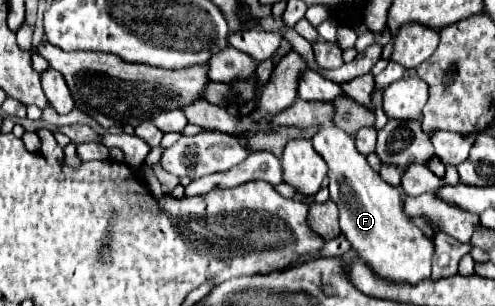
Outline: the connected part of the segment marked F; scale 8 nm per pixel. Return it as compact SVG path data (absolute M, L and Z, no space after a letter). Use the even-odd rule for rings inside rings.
M333 124L321 126L311 140L329 166L329 192L331 200L339 206L341 232L359 252L361 260L365 260L373 272L387 280L415 284L429 278L435 246L399 208L399 188L381 180L365 156L357 152L353 136L341 128Z

